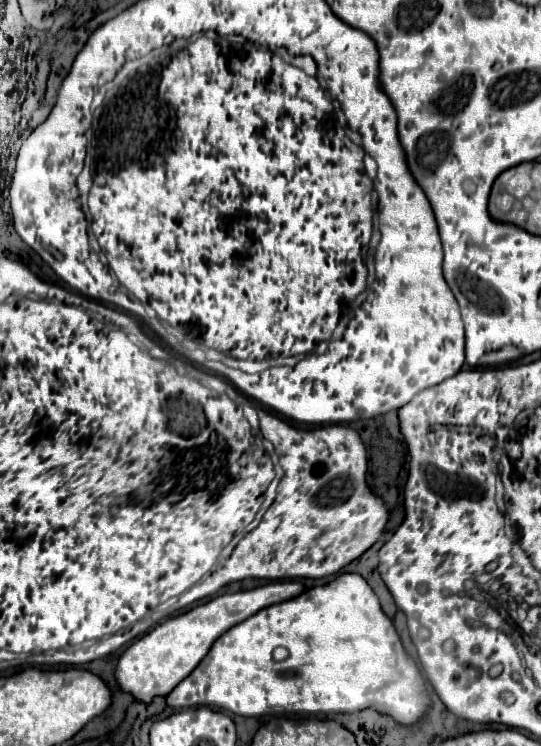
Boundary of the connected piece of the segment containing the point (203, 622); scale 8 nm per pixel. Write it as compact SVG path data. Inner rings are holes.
M273 581L251 590L244 590L244 592L216 596L214 600L204 602L180 616L168 618L126 648L126 652L118 660L116 680L124 692L130 692L136 700L142 700L142 702L150 702L154 696L166 696L178 682L182 682L202 662L202 658L208 654L212 644L224 632L244 622L258 610L290 600L302 592L304 592L302 582Z

